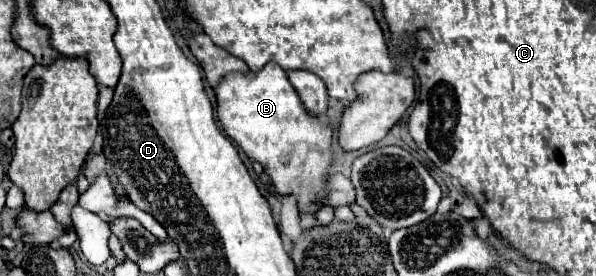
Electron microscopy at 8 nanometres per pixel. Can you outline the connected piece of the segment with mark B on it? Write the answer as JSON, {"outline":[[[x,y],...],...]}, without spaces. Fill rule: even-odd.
{"outline":[[[266,64],[260,72],[228,74],[214,90],[216,90],[216,100],[218,100],[218,118],[226,134],[244,150],[248,158],[264,166],[264,172],[270,176],[280,196],[294,196],[298,202],[298,210],[314,216],[324,206],[322,198],[328,196],[326,182],[334,166],[334,156],[332,156],[334,128],[328,122],[328,118],[314,116],[304,108],[296,90],[288,82],[286,72],[278,64]]]}

